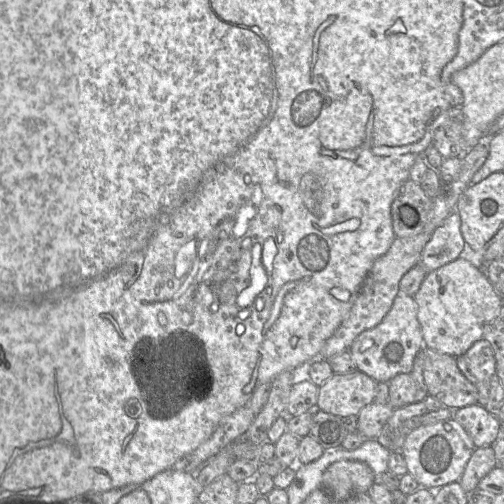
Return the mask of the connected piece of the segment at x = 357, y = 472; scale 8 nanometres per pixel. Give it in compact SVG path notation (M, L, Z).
M339 461L331 464L323 473L321 488L336 501L368 493L376 475L359 461Z

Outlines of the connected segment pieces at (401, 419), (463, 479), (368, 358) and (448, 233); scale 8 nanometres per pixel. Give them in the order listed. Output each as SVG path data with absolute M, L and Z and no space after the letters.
M416 402L394 410L383 426L376 440L390 452L401 453L412 428L413 417L425 415L428 411L424 402Z
M491 446L475 448L458 482L471 494L476 490L480 480L495 467L496 458Z
M398 294L384 319L374 328L362 332L351 344L348 352L356 369L377 383L388 383L396 375L410 372L416 354L421 349L427 348L424 347L417 312L417 304L413 296Z
M455 211L434 230L419 261L427 273L460 257L465 246L460 227L460 215Z

